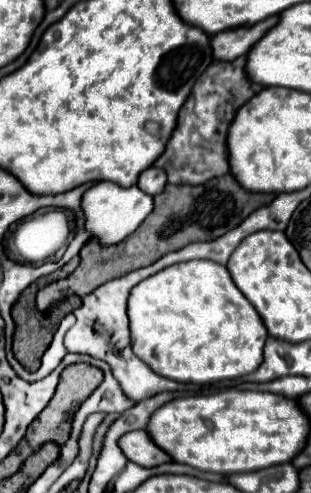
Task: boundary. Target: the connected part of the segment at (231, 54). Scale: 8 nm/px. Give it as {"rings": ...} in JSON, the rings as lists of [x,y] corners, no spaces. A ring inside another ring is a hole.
{"rings":[[[271,16],[253,26],[241,26],[237,30],[225,30],[225,32],[211,36],[213,58],[215,60],[235,60],[237,56],[247,54],[249,48],[275,24],[277,24],[277,16]]]}

